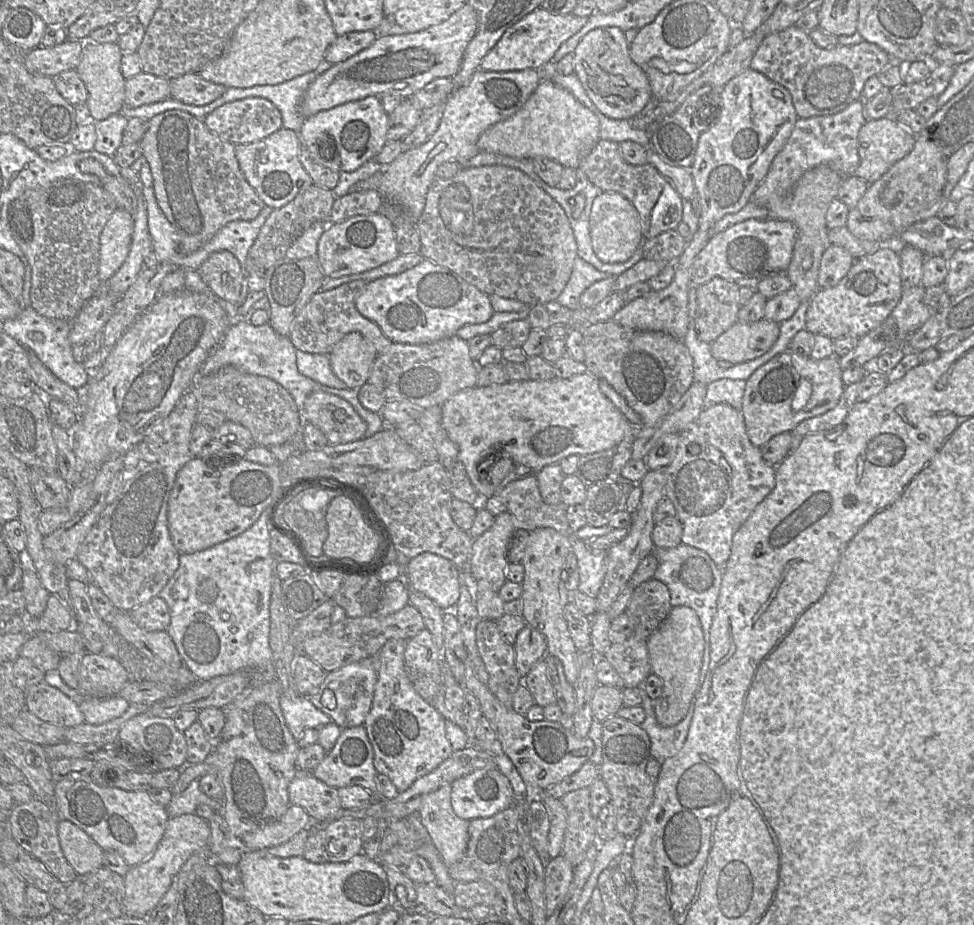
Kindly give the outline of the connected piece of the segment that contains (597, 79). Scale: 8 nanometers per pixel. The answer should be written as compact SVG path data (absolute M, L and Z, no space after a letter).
M617 27L596 28L586 34L573 52L574 74L594 105L612 119L632 119L652 98L645 72L629 55L630 44Z

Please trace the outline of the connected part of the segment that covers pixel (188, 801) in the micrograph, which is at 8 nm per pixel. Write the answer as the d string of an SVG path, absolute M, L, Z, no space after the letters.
M194 779L181 793L173 796L166 807L170 817L184 814L196 814L196 808L200 804L206 804L224 817L224 803L208 797L200 788L200 779Z

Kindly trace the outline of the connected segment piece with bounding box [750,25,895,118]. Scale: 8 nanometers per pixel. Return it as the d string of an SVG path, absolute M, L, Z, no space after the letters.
M793 25L764 38L750 62L750 69L785 87L792 96L798 118L809 118L839 113L852 102L862 99L865 82L893 62L885 50L867 41L822 49L812 41L808 32Z

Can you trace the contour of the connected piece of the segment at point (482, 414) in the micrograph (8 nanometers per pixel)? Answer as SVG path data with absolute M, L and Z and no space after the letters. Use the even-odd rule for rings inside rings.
M584 372L569 378L553 377L548 380L507 381L504 384L474 386L461 390L442 405L442 425L448 437L459 450L458 460L464 465L467 475L480 500L486 500L509 483L526 476L535 475L546 465L559 463L571 454L587 455L609 449L624 439L633 439L635 427L599 388L599 379ZM512 458L514 470L499 486L481 479L478 466L486 459Z

